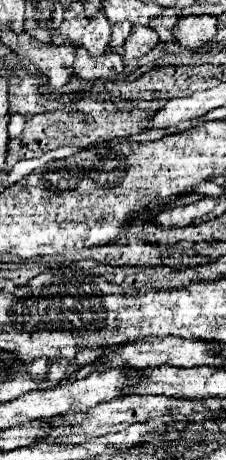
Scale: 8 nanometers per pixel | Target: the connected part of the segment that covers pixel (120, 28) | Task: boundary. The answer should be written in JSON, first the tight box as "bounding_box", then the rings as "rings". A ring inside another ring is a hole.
{"bounding_box":[110,23,130,47],"rings":[[[116,23],[112,25],[112,39],[110,39],[110,47],[120,47],[124,45],[124,41],[130,35],[130,23]]]}

